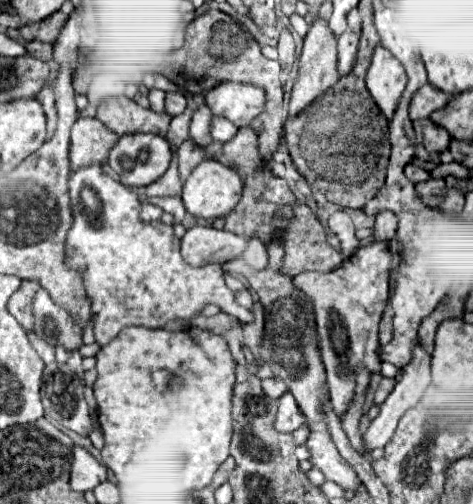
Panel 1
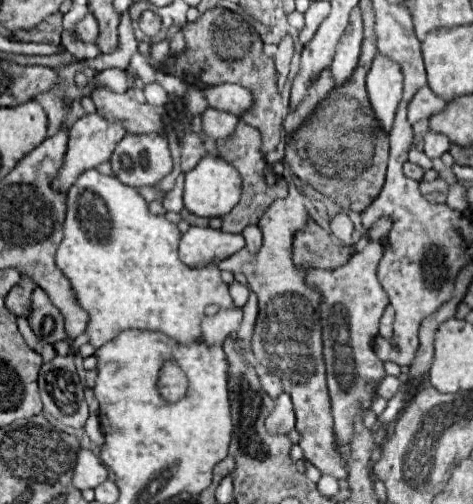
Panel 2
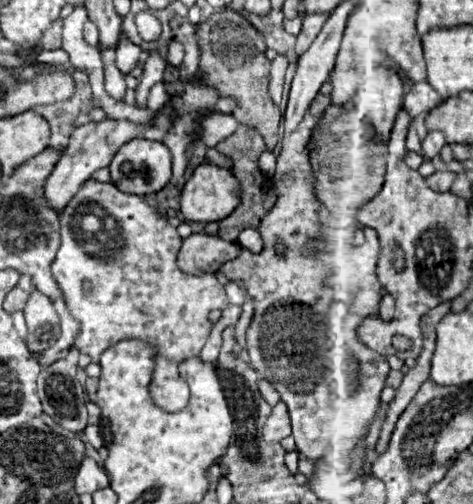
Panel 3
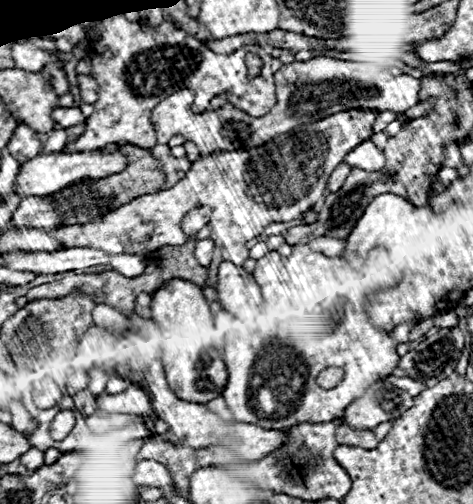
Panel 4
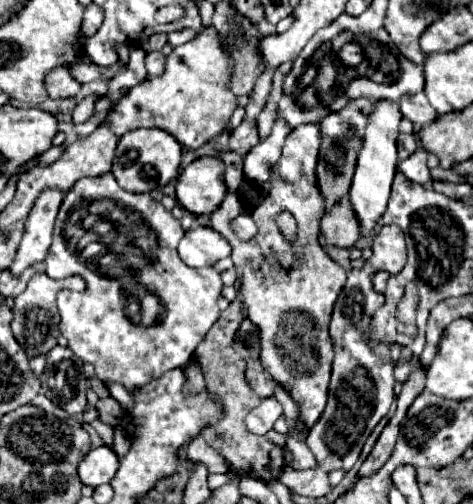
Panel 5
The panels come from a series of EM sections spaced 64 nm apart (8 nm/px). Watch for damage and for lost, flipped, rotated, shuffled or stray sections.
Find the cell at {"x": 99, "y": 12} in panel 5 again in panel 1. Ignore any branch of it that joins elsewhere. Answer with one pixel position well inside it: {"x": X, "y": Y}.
{"x": 28, "y": 214}

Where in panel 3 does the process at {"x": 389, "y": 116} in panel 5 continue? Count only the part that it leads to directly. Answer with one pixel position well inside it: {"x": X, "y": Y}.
{"x": 385, "y": 89}

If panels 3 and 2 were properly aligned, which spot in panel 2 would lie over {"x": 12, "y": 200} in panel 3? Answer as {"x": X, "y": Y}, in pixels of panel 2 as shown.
{"x": 12, "y": 193}

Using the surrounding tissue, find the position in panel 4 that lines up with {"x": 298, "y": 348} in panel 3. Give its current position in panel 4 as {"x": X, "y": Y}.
{"x": 287, "y": 164}

